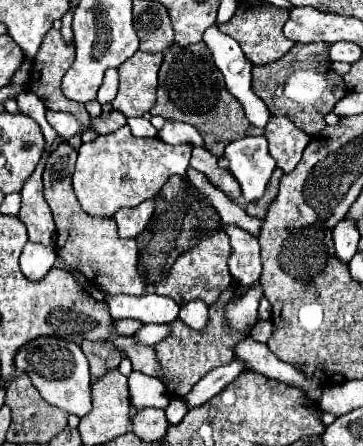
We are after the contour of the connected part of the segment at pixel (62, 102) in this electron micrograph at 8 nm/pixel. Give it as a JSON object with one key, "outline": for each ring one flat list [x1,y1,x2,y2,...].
{"outline":[[48,30,48,34,44,36,44,42,40,46,40,52,34,58,34,66,32,66,32,80,30,80,30,90,36,92,36,96,44,102,44,106,48,110,58,110,58,112,70,112,72,116,76,116,84,126,88,126,90,122,90,114,86,112,84,106,80,106,78,102,68,102,60,90,60,82,64,78,64,74,68,72,68,66,72,66,74,62,74,48,68,46,62,40,62,34,58,30]]}

